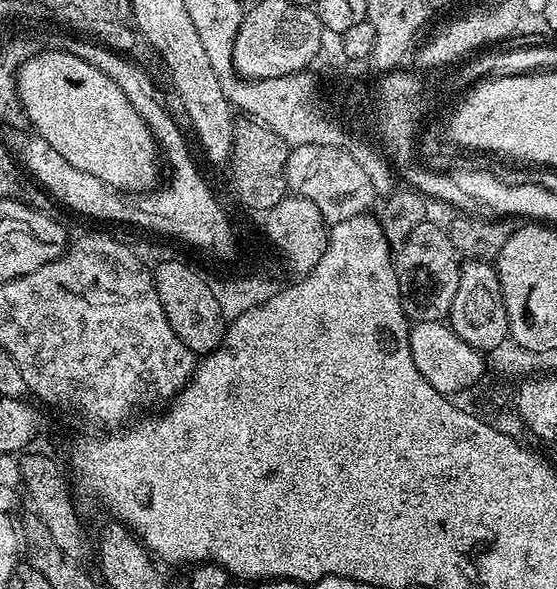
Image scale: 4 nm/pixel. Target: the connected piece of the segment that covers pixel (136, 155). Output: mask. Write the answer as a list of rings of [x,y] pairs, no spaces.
[[[42,51],[27,58],[17,77],[18,96],[27,112],[28,125],[77,170],[83,170],[123,193],[150,192],[160,183],[161,156],[151,127],[137,110],[133,110],[131,100],[121,94],[117,82],[101,74],[97,66],[89,66],[89,62],[73,58],[68,52]]]

